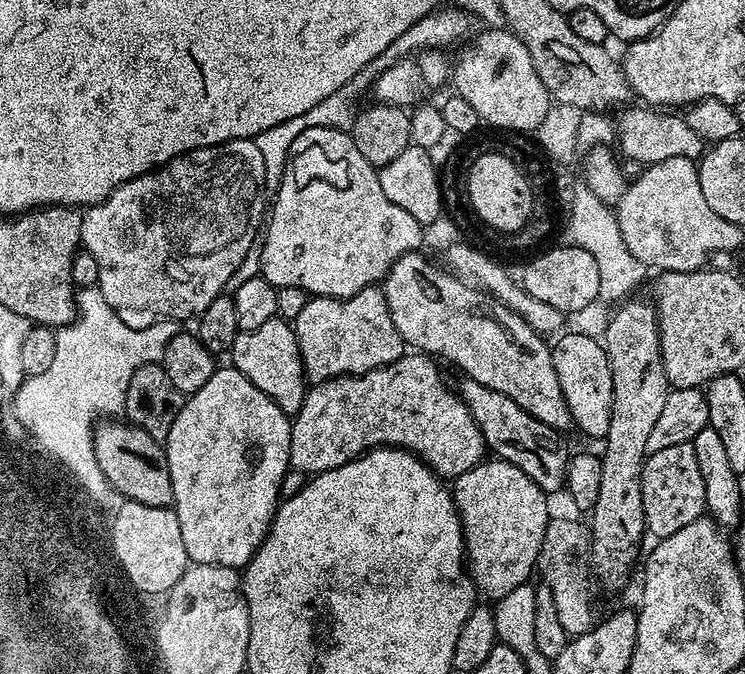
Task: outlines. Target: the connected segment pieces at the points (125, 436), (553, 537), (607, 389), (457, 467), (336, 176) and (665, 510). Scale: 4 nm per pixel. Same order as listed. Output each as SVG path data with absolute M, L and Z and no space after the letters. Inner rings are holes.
M100 422L95 425L92 441L94 458L98 460L98 470L108 479L109 489L121 492L124 500L142 502L142 506L167 508L174 498L170 486L168 459L161 441L150 438L146 430L137 428L131 422Z
M549 519L546 534L542 538L542 550L538 550L535 571L539 579L554 596L558 606L558 619L569 637L581 636L597 623L596 608L592 605L594 576L590 571L590 532L576 520Z
M567 332L559 337L561 340L557 344L551 345L558 386L562 386L562 394L568 399L573 425L577 429L580 427L588 436L603 438L608 434L612 413L612 375L608 356L597 337L595 340L584 332Z
M405 354L399 356L394 362L384 364L380 368L375 368L369 372L363 372L357 376L335 376L332 380L324 380L320 384L312 384L305 391L302 406L296 411L295 416L291 417L292 429L290 430L290 465L293 469L302 471L307 474L315 474L317 472L325 472L326 470L334 470L338 466L342 466L346 462L356 460L364 453L372 451L374 448L405 448L407 452L412 452L417 458L424 461L437 476L441 478L455 478L466 474L466 470L470 470L486 456L486 445L482 434L478 430L478 426L474 422L474 418L470 414L470 410L466 406L464 399L455 391L448 389L448 384L444 381L444 376L440 373L436 366L437 361L429 358L424 354Z
M314 128L302 131L294 138L293 144L289 148L288 161L285 164L285 172L282 174L281 186L277 190L275 199L271 201L270 211L266 216L266 227L263 229L262 237L264 245L262 246L261 268L259 275L272 283L273 288L279 290L282 288L301 288L307 292L309 297L313 296L353 296L358 294L358 290L371 288L379 285L384 277L390 271L392 263L402 254L415 252L421 247L420 243L424 240L425 225L419 224L411 214L406 214L402 206L394 206L390 198L382 191L382 182L378 169L358 151L358 146L354 146L351 135L347 131L328 128Z
M679 444L666 446L666 450L651 453L645 459L642 478L642 506L644 526L653 537L675 534L694 522L694 518L705 515L704 499L706 486L702 482L702 470L698 470L698 458L694 458L694 446Z

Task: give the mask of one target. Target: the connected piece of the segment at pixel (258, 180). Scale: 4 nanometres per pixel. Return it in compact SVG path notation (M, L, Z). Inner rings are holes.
M252 138L247 140L227 140L221 144L206 146L205 148L194 150L193 152L184 152L180 156L175 156L175 158L173 158L170 162L160 165L159 168L153 168L152 171L142 174L133 180L128 180L122 186L115 188L115 190L112 191L111 194L108 195L108 197L106 197L102 202L91 205L91 207L84 212L84 217L82 218L82 238L80 239L80 243L83 251L94 254L94 262L98 262L97 285L100 293L102 294L102 298L106 298L106 302L110 302L110 306L116 311L118 318L122 318L122 322L126 322L126 326L130 326L131 328L145 328L151 324L157 324L159 320L175 320L177 322L183 322L183 320L190 319L189 321L191 321L193 318L199 317L200 312L202 310L206 310L206 306L210 306L210 302L214 302L214 298L221 296L225 289L227 289L224 287L226 287L228 283L230 283L229 285L233 283L232 275L236 276L237 273L239 273L239 267L242 260L246 257L246 252L249 250L250 244L258 237L258 229L261 227L265 216L266 199L264 197L264 166L261 151L258 150L256 141Z

